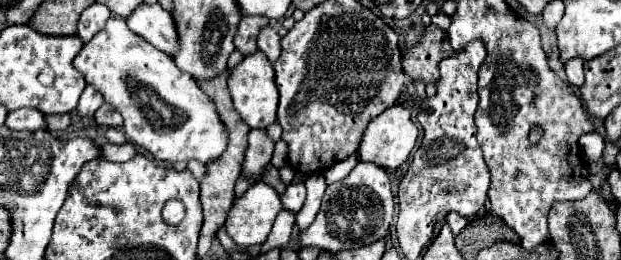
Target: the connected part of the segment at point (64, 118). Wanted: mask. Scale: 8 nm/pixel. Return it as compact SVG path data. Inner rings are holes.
M65 113L65 115L47 115L45 119L47 119L47 129L49 129L49 131L65 129L65 127L69 127L69 123L71 123L71 119L69 119L67 113Z

